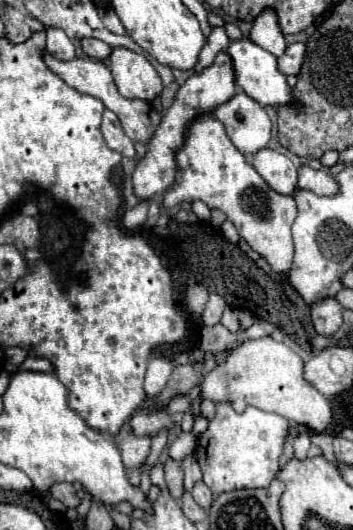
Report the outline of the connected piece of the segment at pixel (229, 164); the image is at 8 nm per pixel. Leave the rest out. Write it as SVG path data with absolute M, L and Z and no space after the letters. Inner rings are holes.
M201 114L189 124L185 132L185 142L175 152L175 162L175 184L163 194L161 206L173 208L181 202L203 200L209 208L223 210L227 218L235 224L239 236L245 238L247 244L263 258L267 258L275 272L287 274L293 262L291 224L297 216L297 204L293 196L277 194L257 174L253 164L249 164L249 158L233 146L233 142L225 134L225 126L213 114Z

